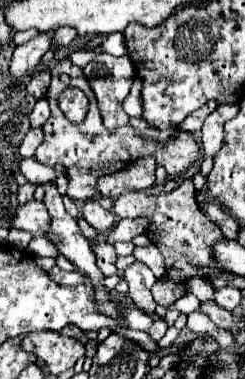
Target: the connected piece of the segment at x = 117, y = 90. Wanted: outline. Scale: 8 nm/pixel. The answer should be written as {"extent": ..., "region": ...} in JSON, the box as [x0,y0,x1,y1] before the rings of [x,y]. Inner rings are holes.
{"extent":[83,52,135,130],"region":[[[103,52],[95,60],[91,60],[83,68],[83,72],[95,92],[103,126],[107,130],[127,126],[129,116],[123,112],[121,104],[131,90],[133,74],[135,74],[129,56],[117,58]]]}

